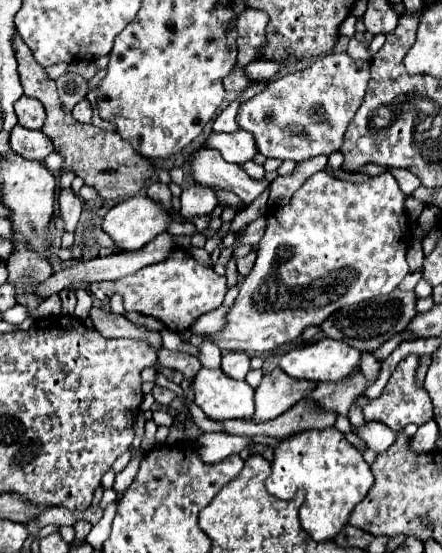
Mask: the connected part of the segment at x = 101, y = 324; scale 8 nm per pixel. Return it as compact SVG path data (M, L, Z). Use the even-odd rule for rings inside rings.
M93 306L89 310L89 318L91 318L95 330L99 330L105 338L143 338L155 350L161 348L159 332L151 332L151 330L145 330L145 328L139 328L139 326L131 324L123 316L117 316L113 312L105 312L103 308L95 308Z

